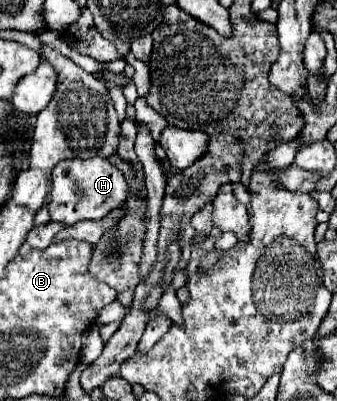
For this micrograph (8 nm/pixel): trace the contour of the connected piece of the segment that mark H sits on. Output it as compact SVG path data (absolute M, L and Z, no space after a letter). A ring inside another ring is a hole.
M105 157L91 159L65 159L53 167L53 199L49 205L51 221L63 225L75 225L83 219L103 219L109 211L121 207L129 195L129 185L125 175L109 163ZM75 189L81 189L83 195L77 197Z

